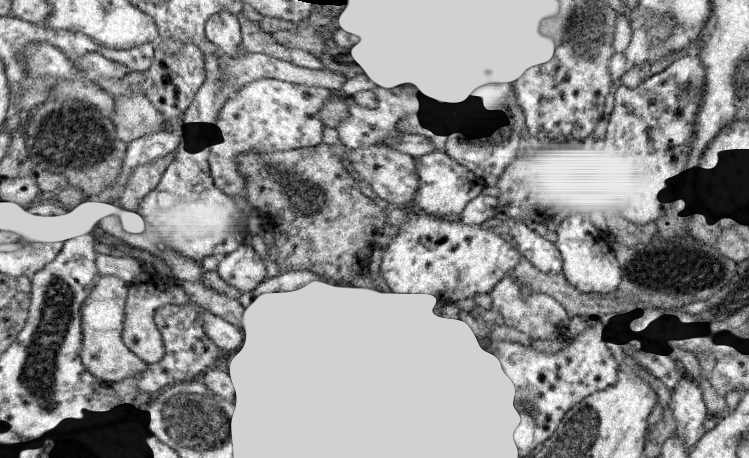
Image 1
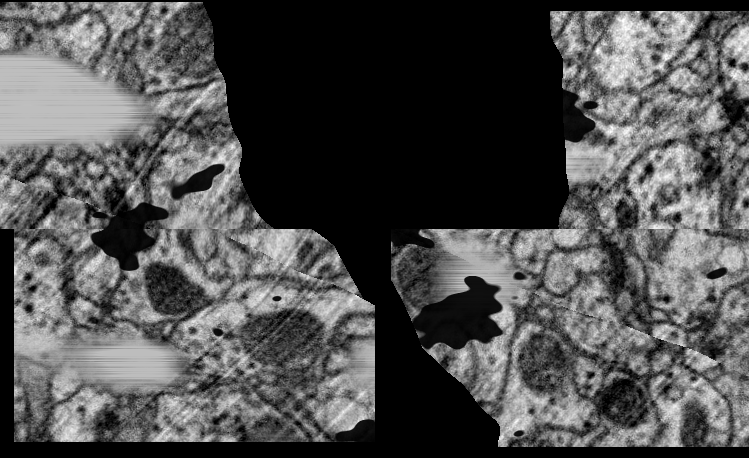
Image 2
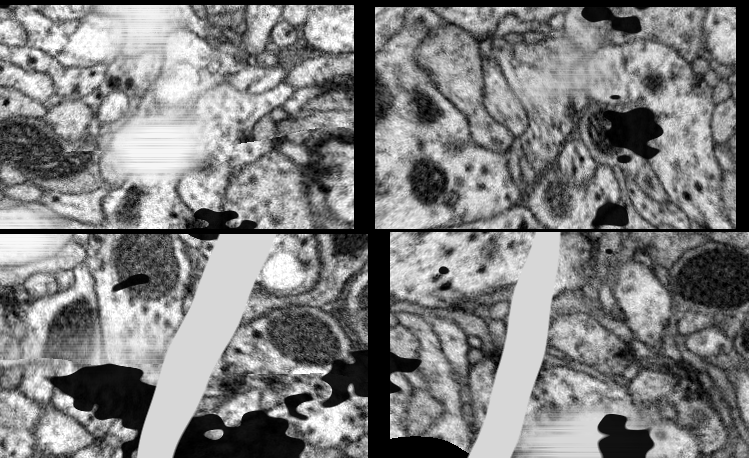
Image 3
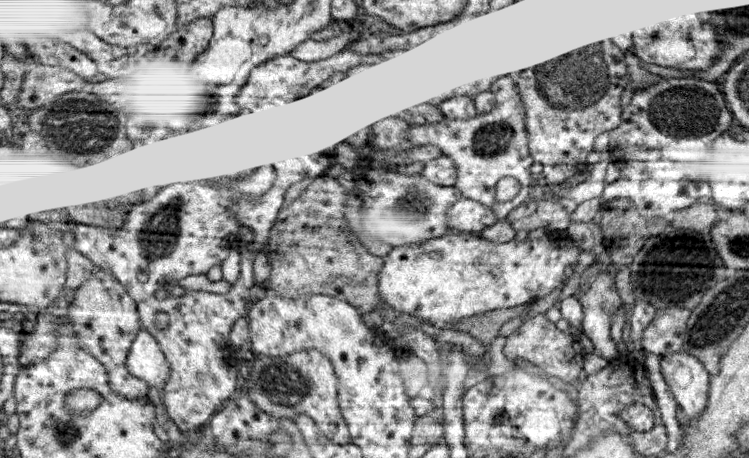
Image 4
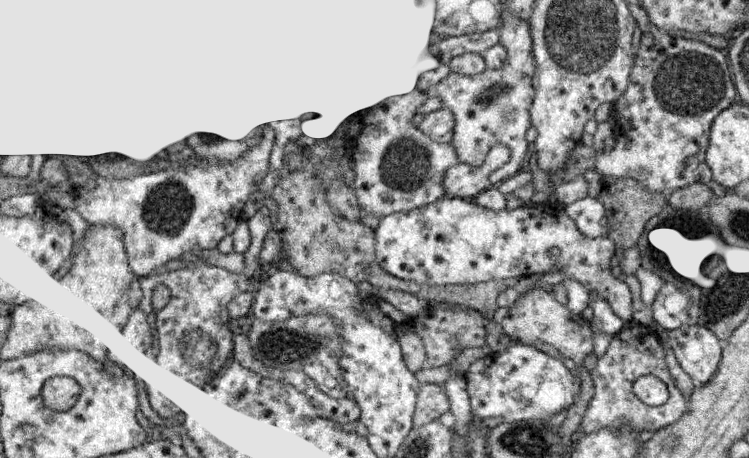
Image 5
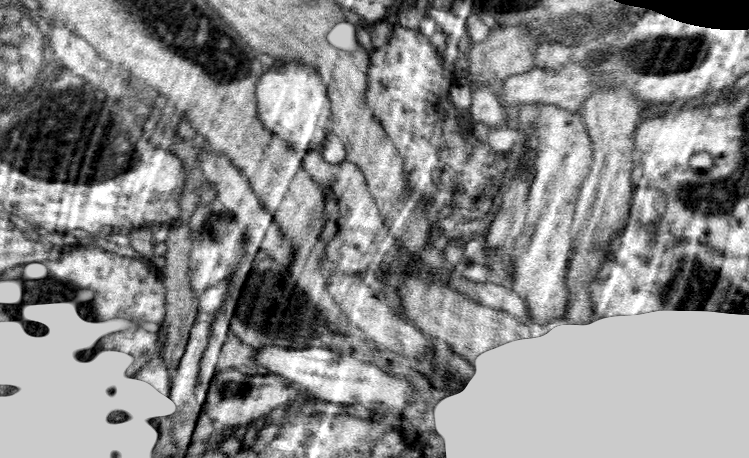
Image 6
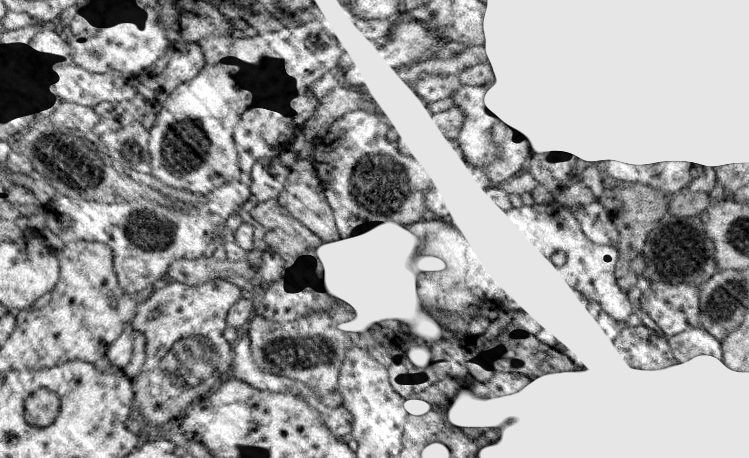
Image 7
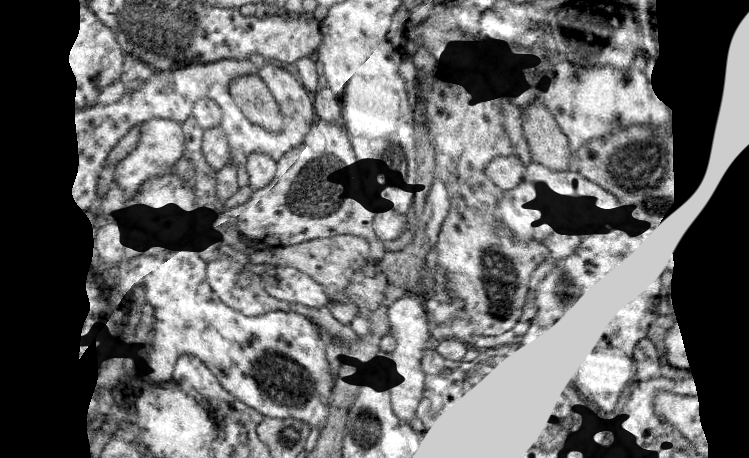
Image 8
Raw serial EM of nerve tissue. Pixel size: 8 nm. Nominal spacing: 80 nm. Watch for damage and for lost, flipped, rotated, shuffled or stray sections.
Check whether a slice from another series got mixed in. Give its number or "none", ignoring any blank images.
6

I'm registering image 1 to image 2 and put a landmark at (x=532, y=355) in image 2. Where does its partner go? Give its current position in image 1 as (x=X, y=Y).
(x=181, y=428)

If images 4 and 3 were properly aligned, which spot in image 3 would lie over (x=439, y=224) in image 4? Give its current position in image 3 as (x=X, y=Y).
(x=38, y=444)

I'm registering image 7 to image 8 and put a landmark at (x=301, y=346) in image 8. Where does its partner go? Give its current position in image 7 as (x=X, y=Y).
(x=214, y=176)

